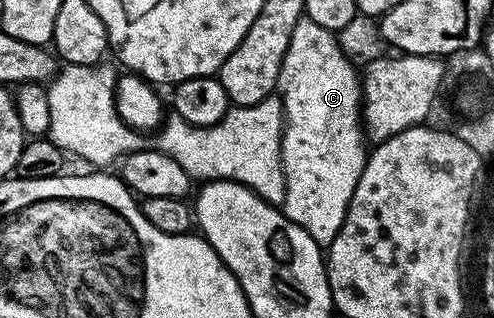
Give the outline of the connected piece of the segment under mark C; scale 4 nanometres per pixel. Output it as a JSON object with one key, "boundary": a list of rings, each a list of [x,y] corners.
{"boundary":[[[304,17],[296,21],[296,29],[292,29],[292,41],[288,41],[288,53],[284,53],[284,61],[280,65],[276,91],[282,100],[284,116],[282,172],[286,192],[280,210],[293,223],[300,225],[300,229],[304,229],[304,233],[308,233],[319,247],[326,249],[348,213],[352,193],[356,193],[356,185],[366,164],[368,146],[362,122],[362,80],[356,67],[338,47],[335,32]]]}

